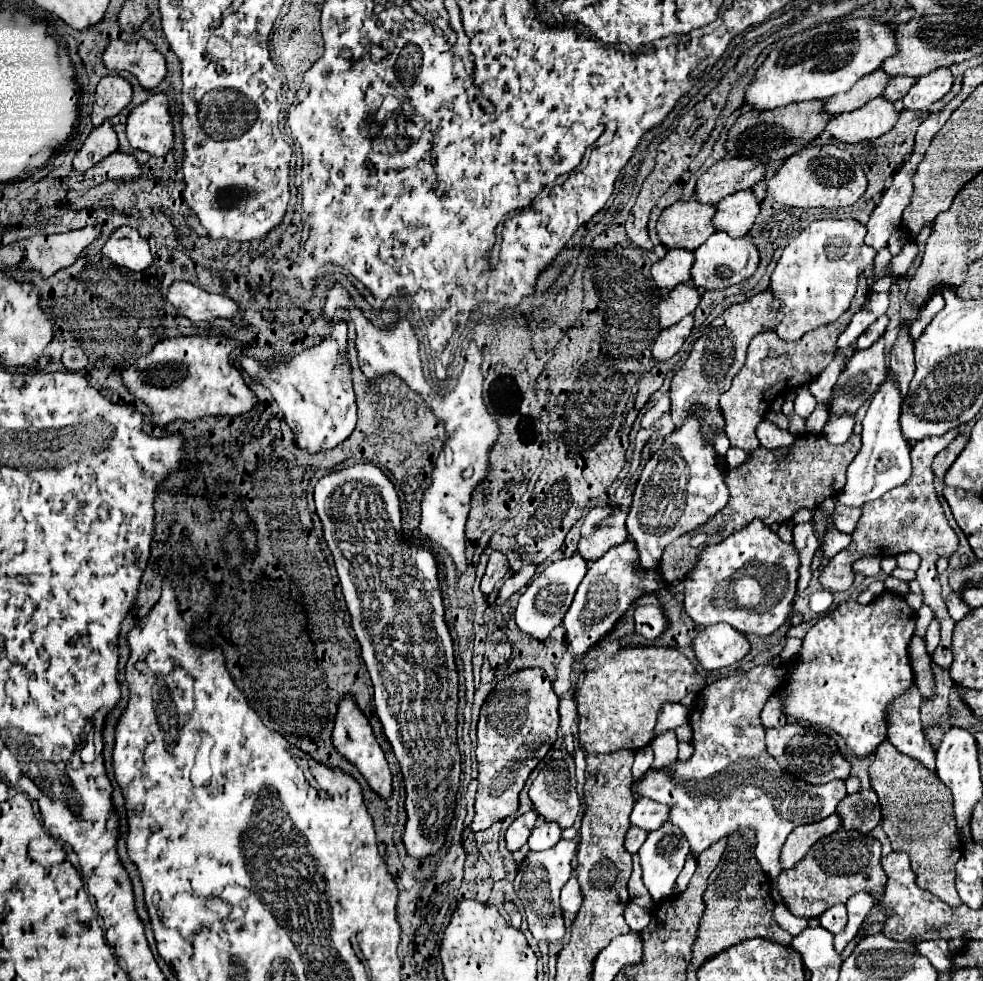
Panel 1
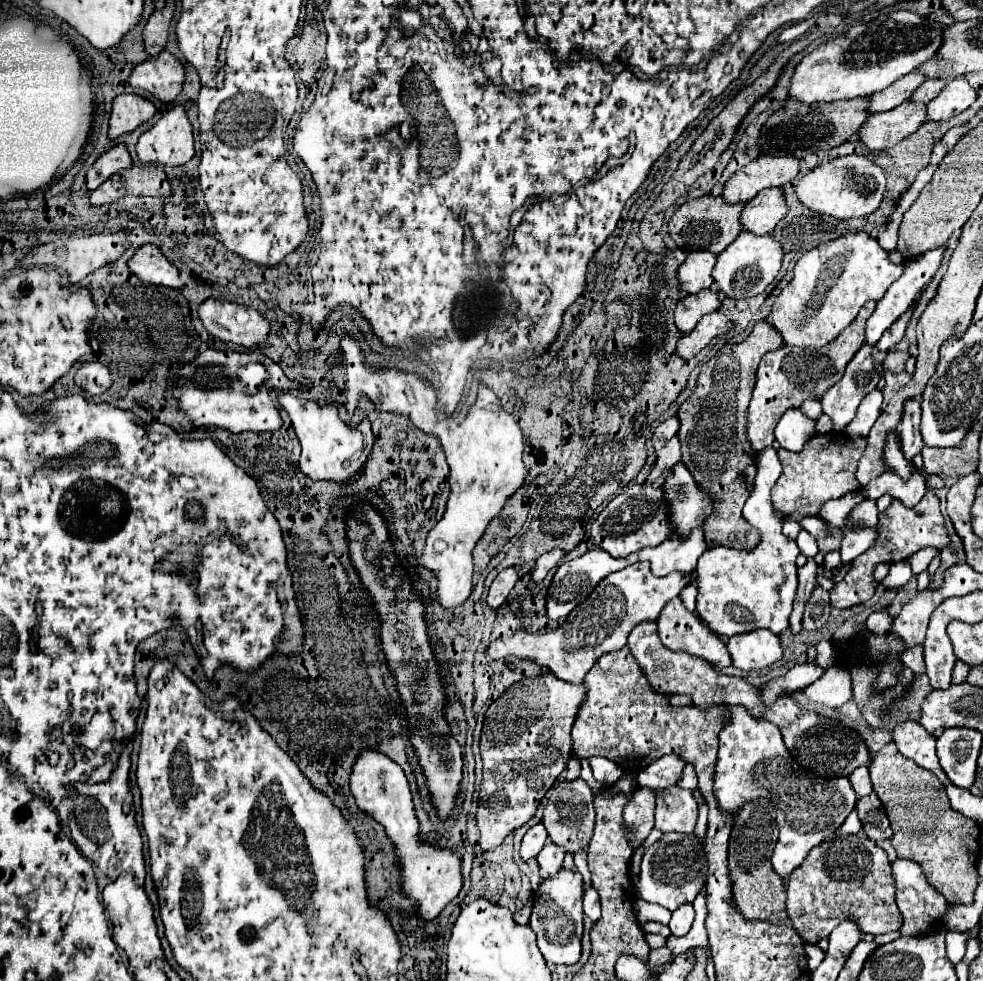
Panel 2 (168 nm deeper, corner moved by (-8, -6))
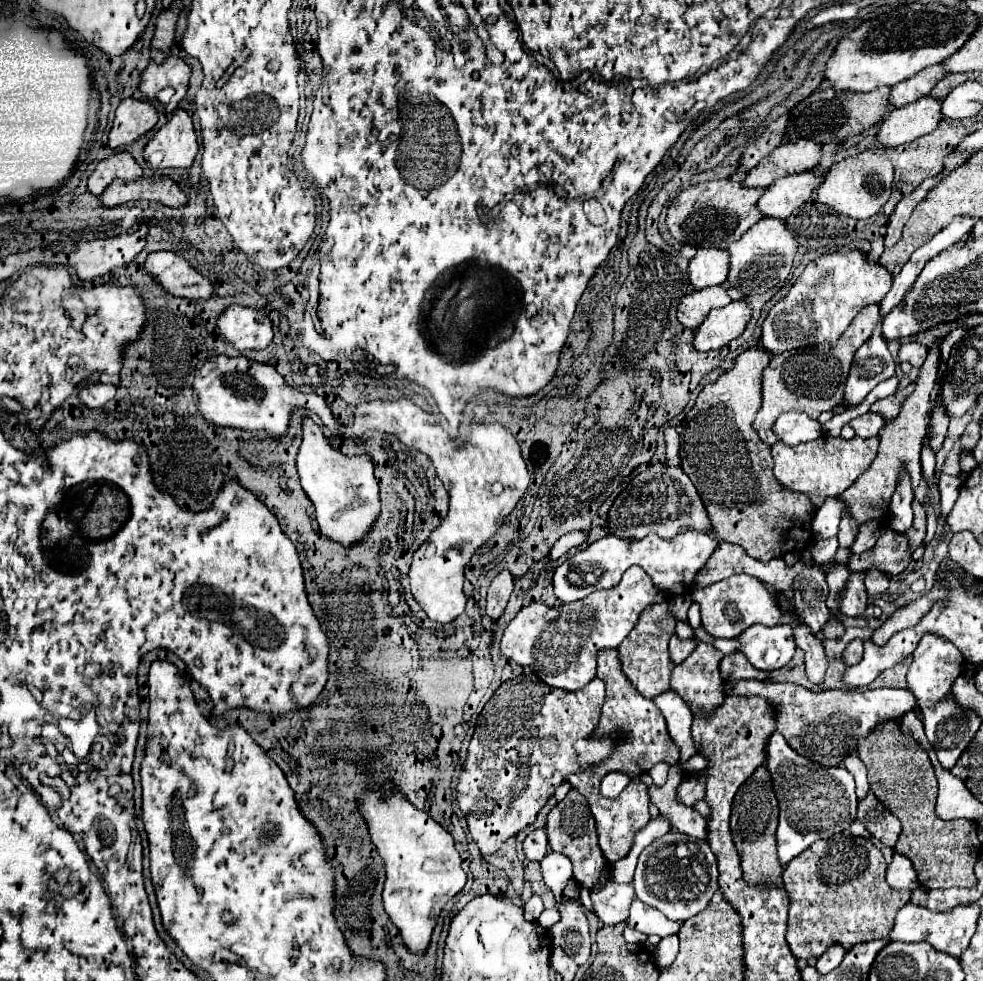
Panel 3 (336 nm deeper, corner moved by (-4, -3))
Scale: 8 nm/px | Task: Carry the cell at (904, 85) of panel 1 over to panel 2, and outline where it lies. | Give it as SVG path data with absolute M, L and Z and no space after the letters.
M926 80L914 94L912 94L912 102L930 102L932 98L936 98L940 92L942 92L942 88L948 84L948 80Z

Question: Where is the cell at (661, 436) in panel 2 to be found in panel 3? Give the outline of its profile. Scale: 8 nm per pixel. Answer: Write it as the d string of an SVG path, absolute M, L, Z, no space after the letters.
M666 427L664 441L666 441L666 457L670 457L670 459L676 457L678 455L678 447L680 447L680 437L678 437L674 427Z

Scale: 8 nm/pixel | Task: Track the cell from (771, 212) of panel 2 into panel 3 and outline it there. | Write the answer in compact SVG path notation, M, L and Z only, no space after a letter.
M812 173L782 177L764 191L756 207L764 217L774 217L784 221L792 215L794 209L798 209L804 201L808 201L814 187L818 187L818 181Z

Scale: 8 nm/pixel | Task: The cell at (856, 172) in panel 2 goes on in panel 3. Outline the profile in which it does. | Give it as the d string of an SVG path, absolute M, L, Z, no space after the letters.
M860 151L856 157L846 157L826 171L824 181L816 189L816 199L848 217L868 219L876 215L880 207L890 199L894 181L892 171L894 167L886 155L878 151Z

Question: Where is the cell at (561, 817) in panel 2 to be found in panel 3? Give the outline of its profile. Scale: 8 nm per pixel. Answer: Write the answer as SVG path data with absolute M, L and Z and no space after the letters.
M570 789L566 799L562 803L556 803L550 813L548 813L548 823L546 823L546 833L548 833L548 843L554 851L566 855L572 865L574 865L574 879L590 889L596 889L594 883L598 883L598 875L602 871L602 851L598 847L598 837L596 837L596 825L594 817L590 813L588 801L584 795L580 795L576 789Z

